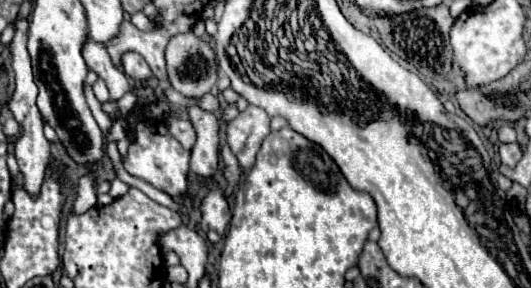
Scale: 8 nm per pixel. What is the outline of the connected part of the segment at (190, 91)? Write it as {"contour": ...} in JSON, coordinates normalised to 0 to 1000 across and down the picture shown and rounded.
{"contour":[[[363,108],[330,122],[311,177],[315,198],[315,247],[318,247],[318,281],[330,316],[345,323],[348,337],[375,337],[382,323],[394,323],[401,295],[409,288],[409,212],[405,212],[405,177],[397,170],[394,142],[371,135]]]}

